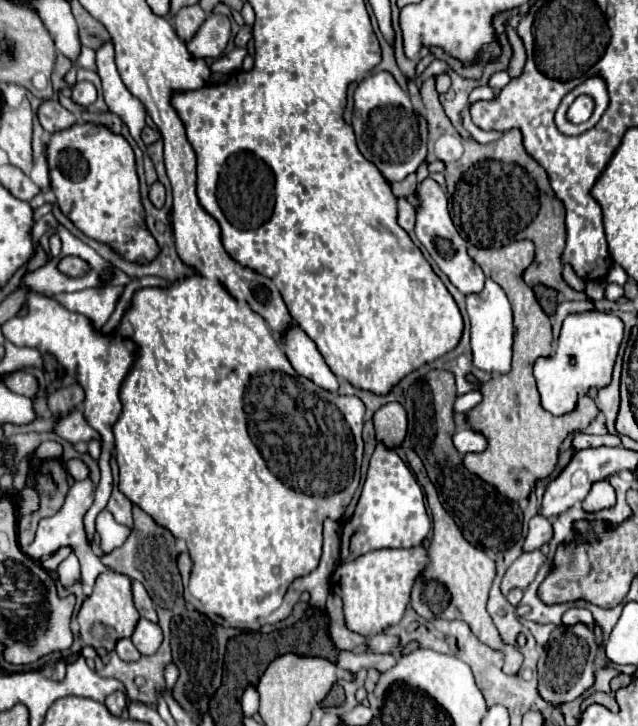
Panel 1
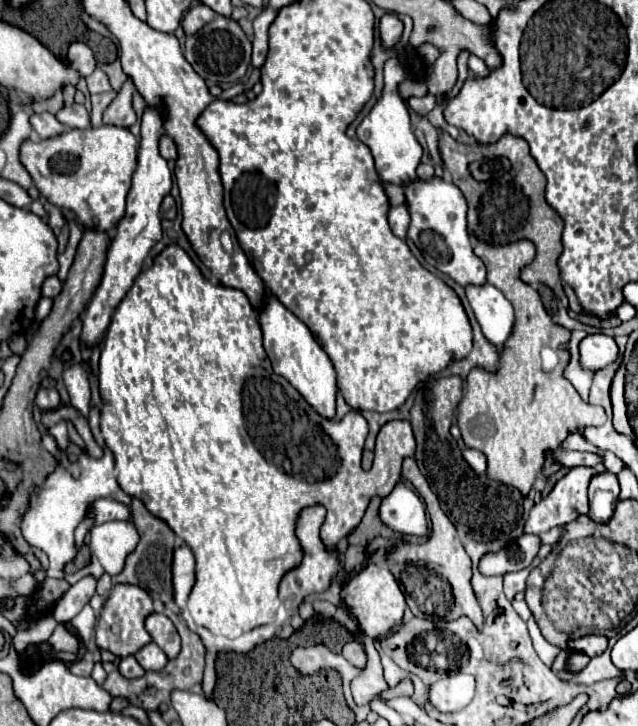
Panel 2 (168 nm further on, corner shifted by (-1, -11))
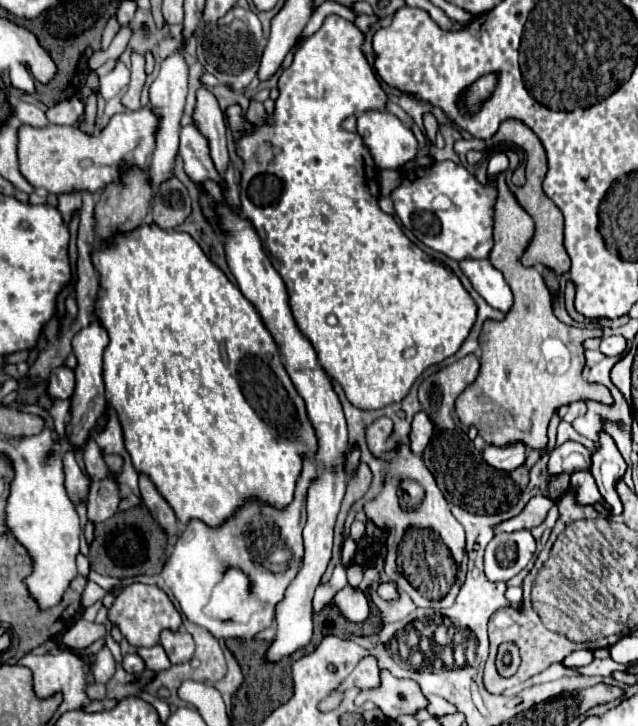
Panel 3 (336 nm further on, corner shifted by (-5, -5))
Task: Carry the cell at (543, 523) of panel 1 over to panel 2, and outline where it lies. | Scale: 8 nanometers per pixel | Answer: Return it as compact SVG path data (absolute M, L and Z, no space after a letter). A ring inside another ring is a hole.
M523 535L515 541L515 545L511 545L511 549L485 555L479 563L479 569L483 575L505 575L511 571L521 571L531 565L539 553L539 547L541 539L537 535Z

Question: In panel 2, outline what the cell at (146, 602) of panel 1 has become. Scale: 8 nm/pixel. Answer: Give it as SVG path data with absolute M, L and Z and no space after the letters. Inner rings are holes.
M161 613L147 615L145 629L151 635L151 639L165 651L165 655L169 659L173 659L179 653L179 647L181 647L179 635L177 635L173 623L165 615L161 615Z

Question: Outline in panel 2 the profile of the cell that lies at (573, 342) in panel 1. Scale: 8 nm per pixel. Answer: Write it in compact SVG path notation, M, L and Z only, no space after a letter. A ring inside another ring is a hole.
M603 333L587 335L579 343L579 363L585 371L591 371L591 373L597 373L607 365L611 365L617 359L617 355L619 355L619 349L611 335L603 335Z

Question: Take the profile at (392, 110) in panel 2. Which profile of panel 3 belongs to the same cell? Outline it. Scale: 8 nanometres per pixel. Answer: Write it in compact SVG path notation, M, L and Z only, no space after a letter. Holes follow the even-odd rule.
M367 111L357 119L357 133L381 169L399 169L415 159L417 139L395 115Z

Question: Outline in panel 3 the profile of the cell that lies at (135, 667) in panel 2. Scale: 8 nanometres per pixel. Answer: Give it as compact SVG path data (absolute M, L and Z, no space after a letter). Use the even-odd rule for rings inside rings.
M129 653L123 657L123 669L127 673L141 673L145 669L145 663L141 661L141 657L137 653Z

